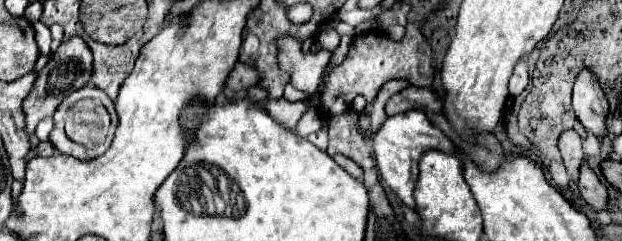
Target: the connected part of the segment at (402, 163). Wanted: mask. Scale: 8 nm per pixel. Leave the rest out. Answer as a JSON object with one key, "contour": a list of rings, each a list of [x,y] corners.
{"contour":[[[409,110],[403,114],[389,116],[383,126],[373,136],[373,158],[379,176],[387,186],[395,193],[409,208],[413,208],[413,186],[417,180],[417,160],[425,150],[443,150],[443,152],[455,152],[455,146],[451,140],[435,126],[431,126],[429,118],[421,110]]]}

